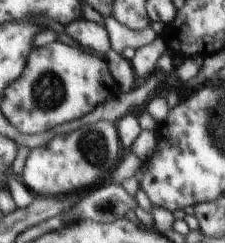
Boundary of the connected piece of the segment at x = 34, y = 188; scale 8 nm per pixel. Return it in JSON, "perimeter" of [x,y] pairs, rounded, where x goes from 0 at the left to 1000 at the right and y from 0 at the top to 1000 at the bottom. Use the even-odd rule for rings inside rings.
{"perimeter":[[[431,498],[356,523],[311,551],[240,560],[200,601],[160,601],[116,650],[84,741],[142,798],[267,807],[391,774],[489,716],[533,658],[533,576],[493,498]]]}

